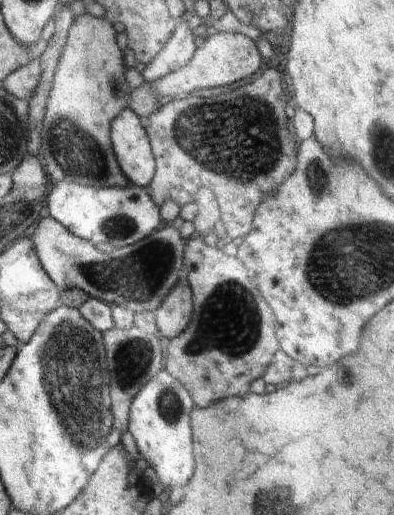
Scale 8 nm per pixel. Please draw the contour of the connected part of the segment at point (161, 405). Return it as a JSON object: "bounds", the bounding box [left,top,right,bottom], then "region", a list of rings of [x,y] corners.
{"bounds":[128,369,195,486],"region":[[[161,369],[143,388],[137,393],[130,406],[130,421],[128,431],[131,432],[138,446],[138,451],[144,460],[151,464],[155,476],[163,484],[181,486],[193,476],[193,425],[192,411],[195,410],[193,396],[167,369]]]}

